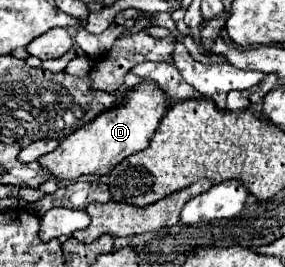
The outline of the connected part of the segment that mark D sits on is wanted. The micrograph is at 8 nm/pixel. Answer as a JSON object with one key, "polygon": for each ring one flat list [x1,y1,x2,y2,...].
{"polygon":[[142,79,136,87,122,91,120,107,112,107,112,111,104,111,92,119,92,123,80,127,64,141,60,141,58,149,40,157,40,165,48,169,58,179,76,179,80,175,106,175,110,173,122,159,128,155,142,151,148,147,150,137,158,129,160,119,170,109,170,99,152,83,152,79]]}

